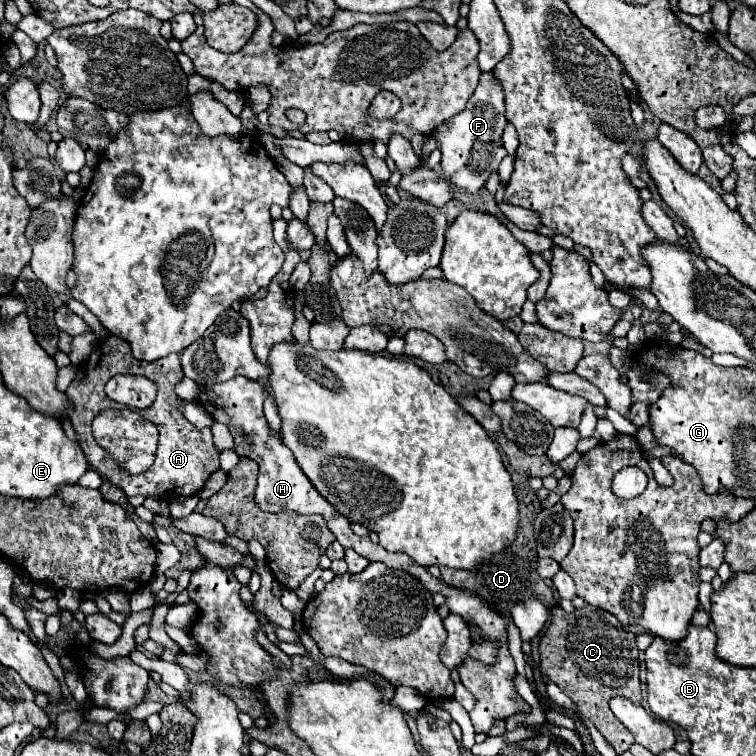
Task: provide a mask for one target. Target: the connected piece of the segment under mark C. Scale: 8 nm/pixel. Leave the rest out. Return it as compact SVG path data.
M553 606L551 622L539 642L539 672L543 680L551 680L573 700L577 712L595 724L617 754L627 752L635 744L631 732L615 720L609 700L613 696L625 696L633 704L641 704L639 650L635 634L627 632L611 612L585 606L567 614L561 606Z

